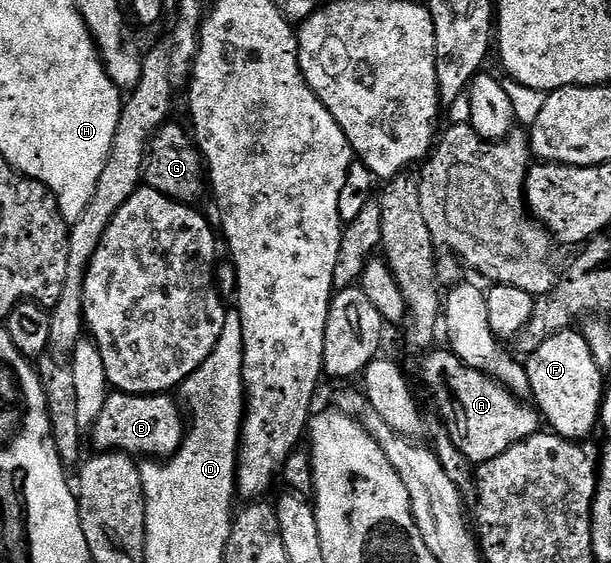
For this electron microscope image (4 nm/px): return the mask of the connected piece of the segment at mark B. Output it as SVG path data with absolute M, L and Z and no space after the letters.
M110 393L91 431L96 449L136 456L141 460L172 458L185 440L187 418L183 410L181 415L180 408L171 399L169 394Z

